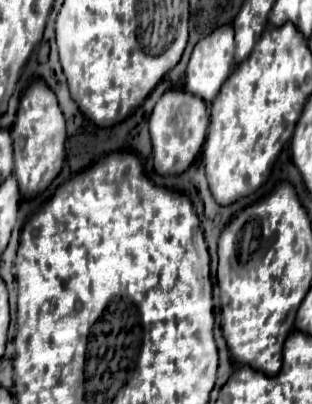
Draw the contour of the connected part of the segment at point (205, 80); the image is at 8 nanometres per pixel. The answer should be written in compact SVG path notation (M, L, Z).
M230 24L204 36L192 50L186 68L186 90L206 102L214 100L234 68L234 46Z

